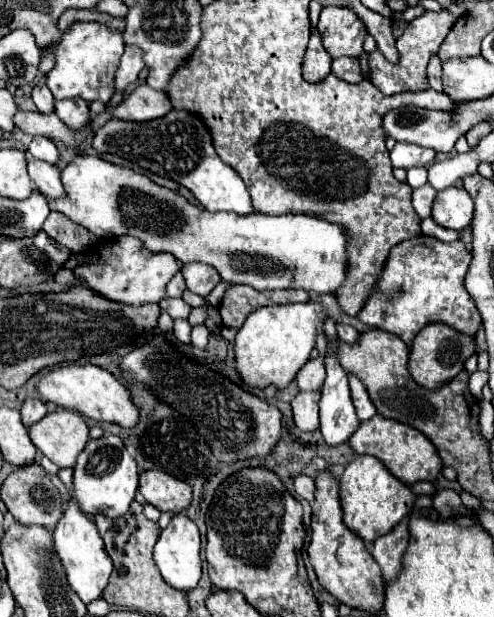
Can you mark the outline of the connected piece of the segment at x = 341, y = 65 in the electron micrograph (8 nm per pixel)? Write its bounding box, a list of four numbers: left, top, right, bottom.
[333,58,363,84]

